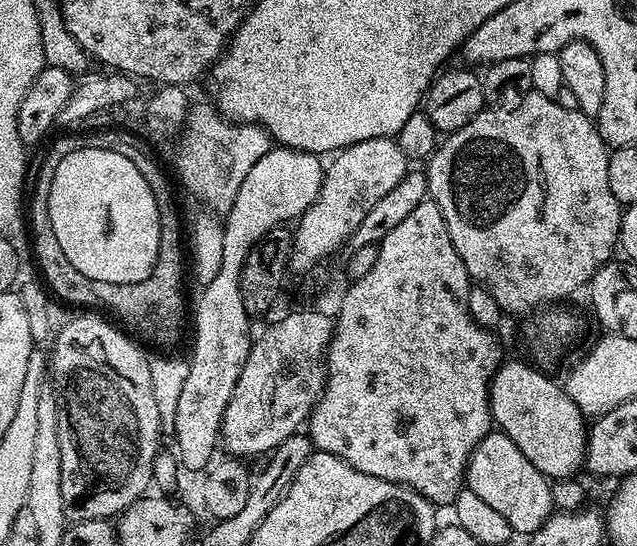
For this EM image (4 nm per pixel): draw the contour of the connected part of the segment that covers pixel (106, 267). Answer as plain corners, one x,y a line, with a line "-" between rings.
80,148
67,154
67,158
63,158
63,162
59,162
59,166
55,166
55,178
51,178
47,210
51,214
51,230
55,230
55,238
59,238
59,247
63,250
63,254
67,254
67,262
71,262
71,266
75,266
75,270
79,270
79,274
87,274
87,278
95,278
99,282
134,284
143,282
143,278
147,278
153,267
157,265
159,238
161,237
159,210
155,206
155,194
151,194
151,186
147,186
147,178
143,178
143,174
139,174
139,170
135,167
135,162
131,162
131,158
123,158
123,154
115,154
115,150
110,148

